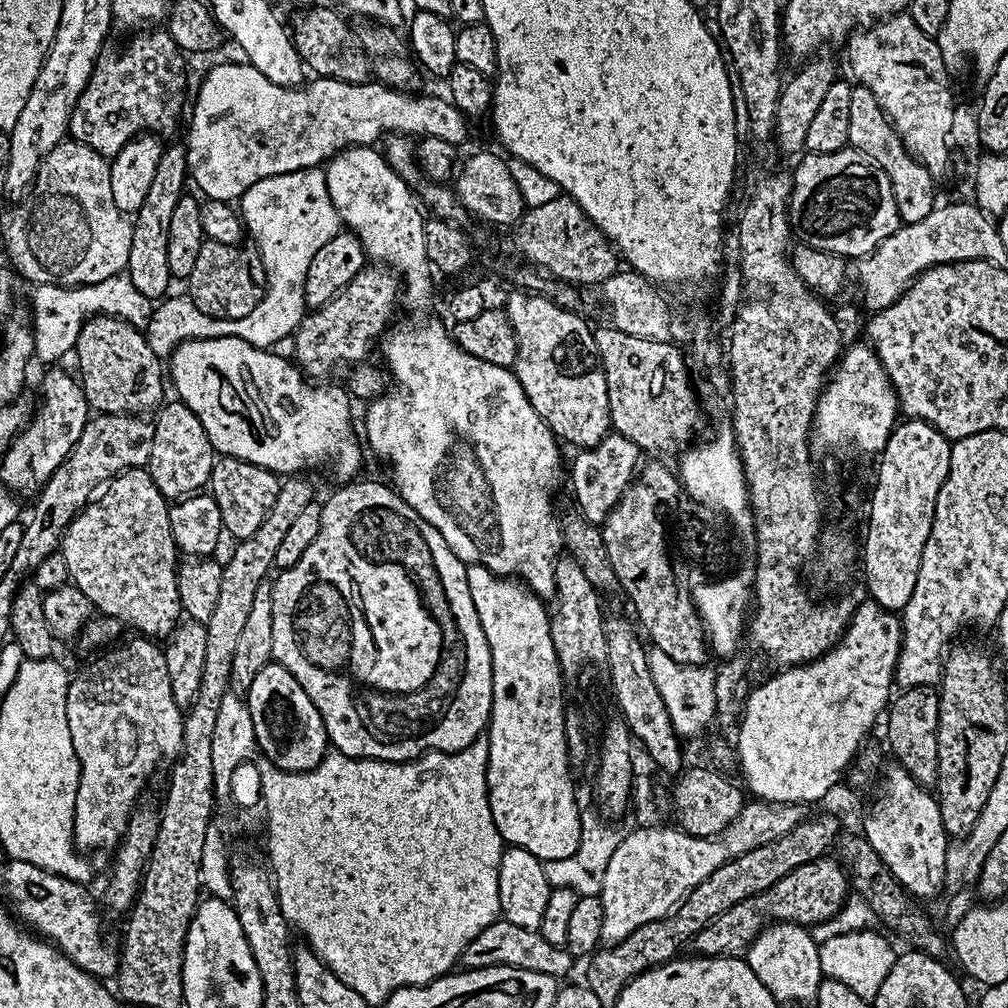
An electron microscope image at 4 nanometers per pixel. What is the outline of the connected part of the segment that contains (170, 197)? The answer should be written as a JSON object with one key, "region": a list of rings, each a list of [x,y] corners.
{"region":[[[169,143],[158,162],[158,170],[154,170],[154,182],[150,182],[146,199],[142,201],[142,206],[135,212],[132,220],[130,258],[126,271],[130,282],[134,282],[134,287],[154,302],[159,301],[169,291],[168,283],[173,283],[174,280],[170,274],[170,262],[166,262],[170,214],[174,214],[174,206],[178,206],[181,196],[185,195],[184,180],[186,184],[189,176],[188,153],[185,145]]]}

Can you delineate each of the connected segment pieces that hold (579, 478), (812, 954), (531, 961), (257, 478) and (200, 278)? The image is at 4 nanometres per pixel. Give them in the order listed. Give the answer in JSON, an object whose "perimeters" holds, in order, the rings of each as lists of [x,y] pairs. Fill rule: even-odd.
{"perimeters":[[[[609,434],[602,438],[598,446],[577,451],[575,455],[576,461],[573,462],[572,468],[570,464],[570,484],[572,480],[572,492],[576,495],[575,507],[580,515],[592,524],[603,525],[616,503],[624,497],[624,492],[627,491],[629,484],[633,483],[641,467],[640,448],[634,442],[630,442],[630,438]]],[[[769,924],[763,932],[756,935],[754,941],[748,948],[746,959],[750,970],[754,970],[754,974],[758,978],[758,982],[762,982],[762,986],[766,986],[766,990],[770,990],[770,994],[781,1005],[784,1004],[804,1004],[815,1001],[822,973],[820,971],[820,946],[812,936],[811,931],[802,924]]],[[[498,918],[493,924],[486,926],[486,930],[482,930],[482,934],[478,934],[478,938],[474,938],[468,943],[466,950],[459,958],[459,963],[465,969],[510,966],[563,978],[571,970],[574,957],[571,956],[565,945],[546,942],[546,938],[539,931],[522,929],[513,922]]],[[[220,456],[215,461],[210,481],[210,494],[214,502],[218,502],[218,510],[222,510],[224,532],[233,536],[233,541],[239,542],[250,538],[262,526],[266,514],[274,506],[278,498],[281,481],[277,473],[269,468],[239,460],[233,456]]],[[[205,239],[202,250],[198,250],[198,263],[186,281],[187,295],[202,313],[220,319],[246,318],[262,302],[266,287],[264,269],[258,266],[257,253],[244,247]]]]}

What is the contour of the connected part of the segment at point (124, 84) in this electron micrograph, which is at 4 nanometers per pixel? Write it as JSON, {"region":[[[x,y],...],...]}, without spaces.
{"region":[[[160,26],[153,28],[156,28],[153,32],[137,31],[133,35],[137,36],[121,52],[105,51],[96,61],[84,93],[72,108],[72,116],[68,120],[71,139],[90,146],[105,158],[117,156],[122,146],[126,146],[126,142],[130,142],[145,130],[167,138],[175,130],[176,119],[184,108],[184,83],[188,80],[184,73],[185,53],[175,44],[167,30]]]}

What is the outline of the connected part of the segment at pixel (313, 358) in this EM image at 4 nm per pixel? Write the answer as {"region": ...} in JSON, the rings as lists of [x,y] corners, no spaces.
{"region":[[[365,266],[334,299],[305,315],[294,333],[295,363],[309,377],[328,378],[324,376],[330,375],[339,364],[353,366],[367,361],[368,351],[375,344],[377,347],[378,341],[385,335],[388,319],[396,304],[398,308],[401,296],[402,284],[397,273],[387,266]]]}

